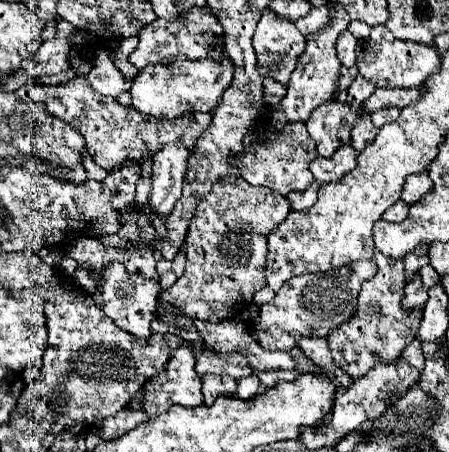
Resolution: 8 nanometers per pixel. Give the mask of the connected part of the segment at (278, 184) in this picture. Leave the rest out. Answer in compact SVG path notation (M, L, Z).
M266 117L256 119L258 123L252 123L250 133L246 135L244 141L244 159L240 161L240 175L252 183L252 185L262 185L278 191L280 195L288 195L290 191L304 191L308 185L314 183L314 175L310 173L308 165L316 159L316 143L308 135L304 123L290 123L284 127L284 133L278 133L276 139L271 139L266 135L266 129L272 127Z

